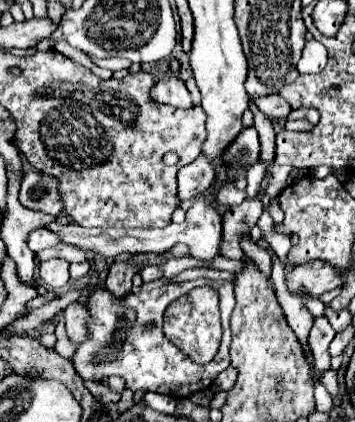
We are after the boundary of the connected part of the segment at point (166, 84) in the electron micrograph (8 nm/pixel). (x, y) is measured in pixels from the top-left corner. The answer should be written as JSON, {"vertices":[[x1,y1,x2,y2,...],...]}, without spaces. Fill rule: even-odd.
{"vertices":[[166,75,162,77,154,87,152,87,152,99,172,105,172,107,180,107,180,109,188,109,192,107,192,97,190,91,186,89,184,81,174,77,174,75]]}

